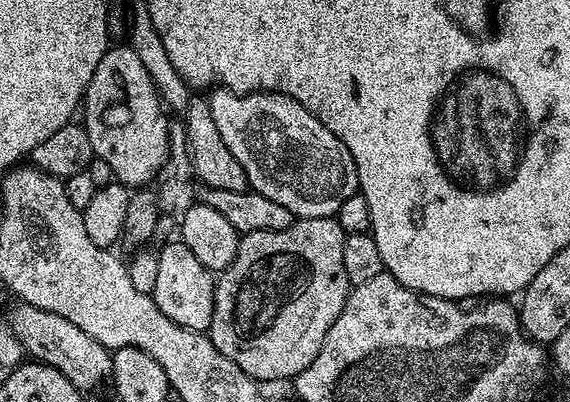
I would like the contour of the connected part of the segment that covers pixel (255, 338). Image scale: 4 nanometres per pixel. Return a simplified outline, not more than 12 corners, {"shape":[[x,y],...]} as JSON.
{"shape":[[336,217],[241,234],[209,339],[258,383],[319,356],[350,285]]}

